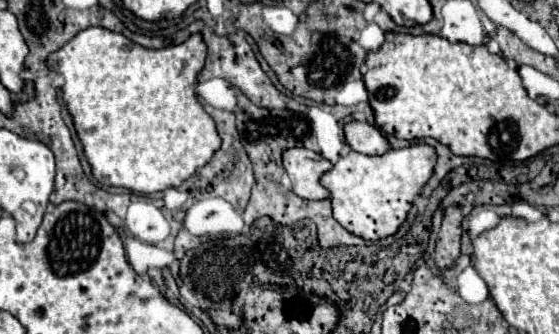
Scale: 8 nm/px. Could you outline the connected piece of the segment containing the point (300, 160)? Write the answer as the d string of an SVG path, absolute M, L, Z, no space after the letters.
M305 147L287 149L283 153L283 167L293 183L293 191L303 199L323 201L331 193L319 183L321 175L333 167L331 161Z

